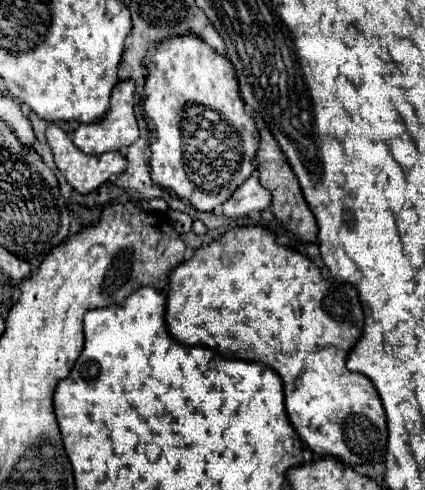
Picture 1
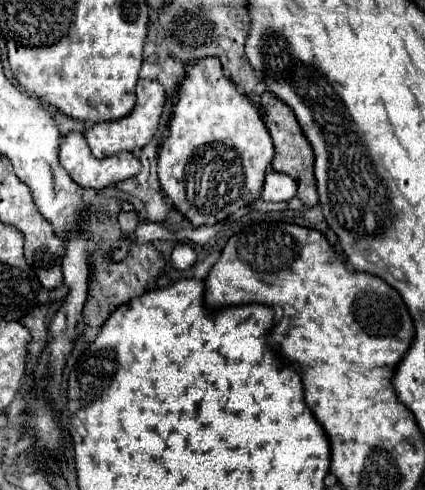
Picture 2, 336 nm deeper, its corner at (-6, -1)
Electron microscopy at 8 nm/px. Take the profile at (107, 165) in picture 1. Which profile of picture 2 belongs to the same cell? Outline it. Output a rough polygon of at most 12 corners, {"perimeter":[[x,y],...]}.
{"perimeter":[[84,134],[60,144],[60,164],[78,186],[106,188],[140,172],[132,152],[94,158]]}

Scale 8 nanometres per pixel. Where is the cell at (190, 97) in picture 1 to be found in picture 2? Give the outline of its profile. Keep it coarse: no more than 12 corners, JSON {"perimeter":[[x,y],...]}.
{"perimeter":[[216,58],[190,64],[158,154],[192,226],[260,198],[260,110]]}

